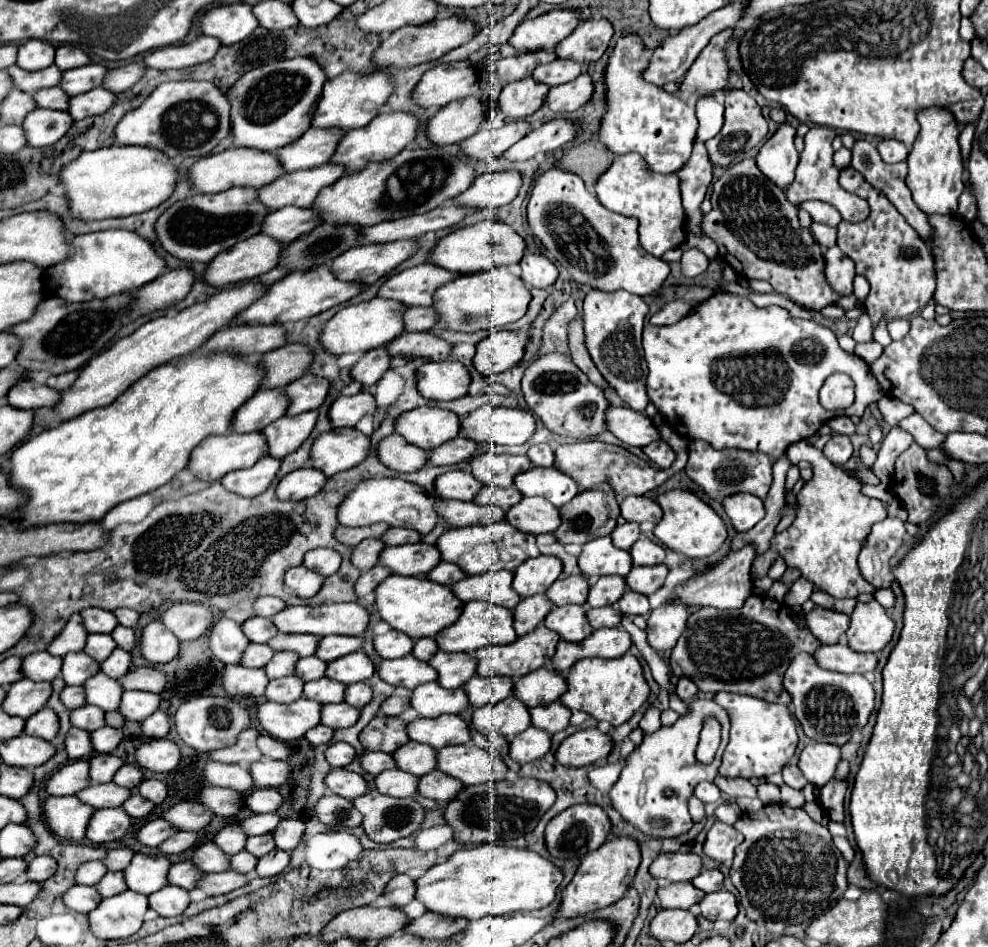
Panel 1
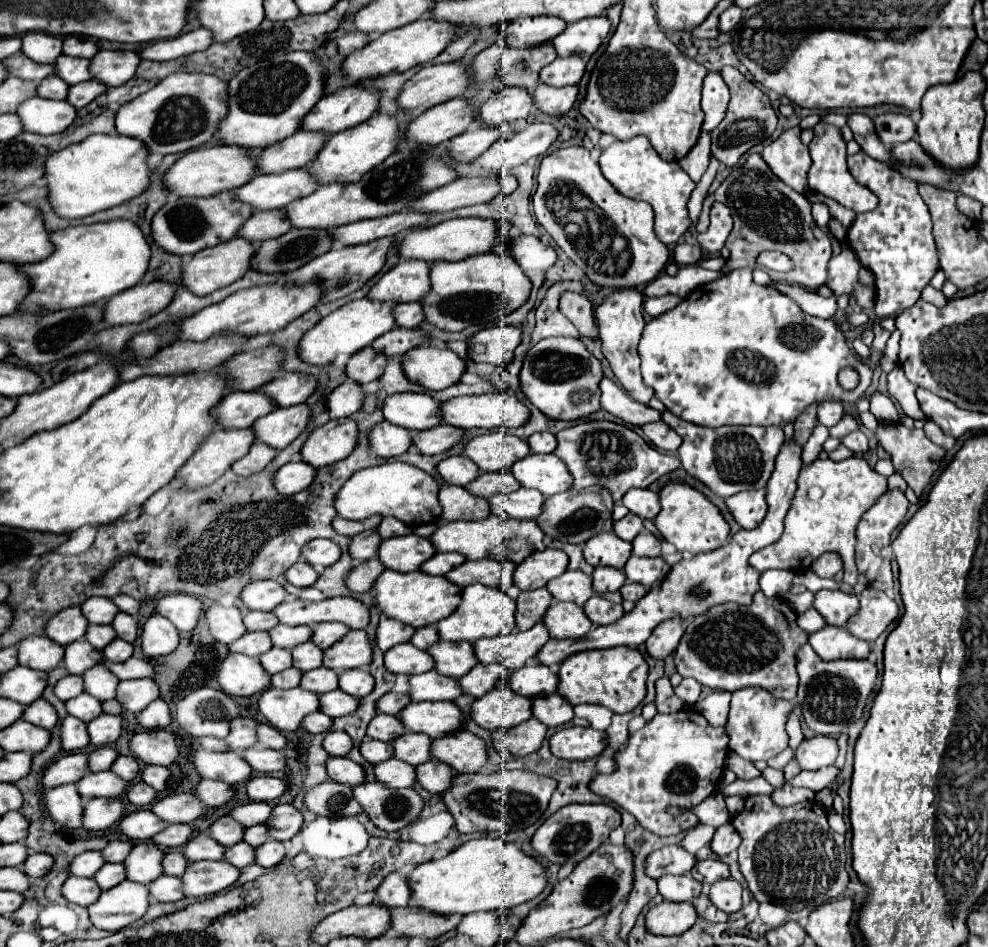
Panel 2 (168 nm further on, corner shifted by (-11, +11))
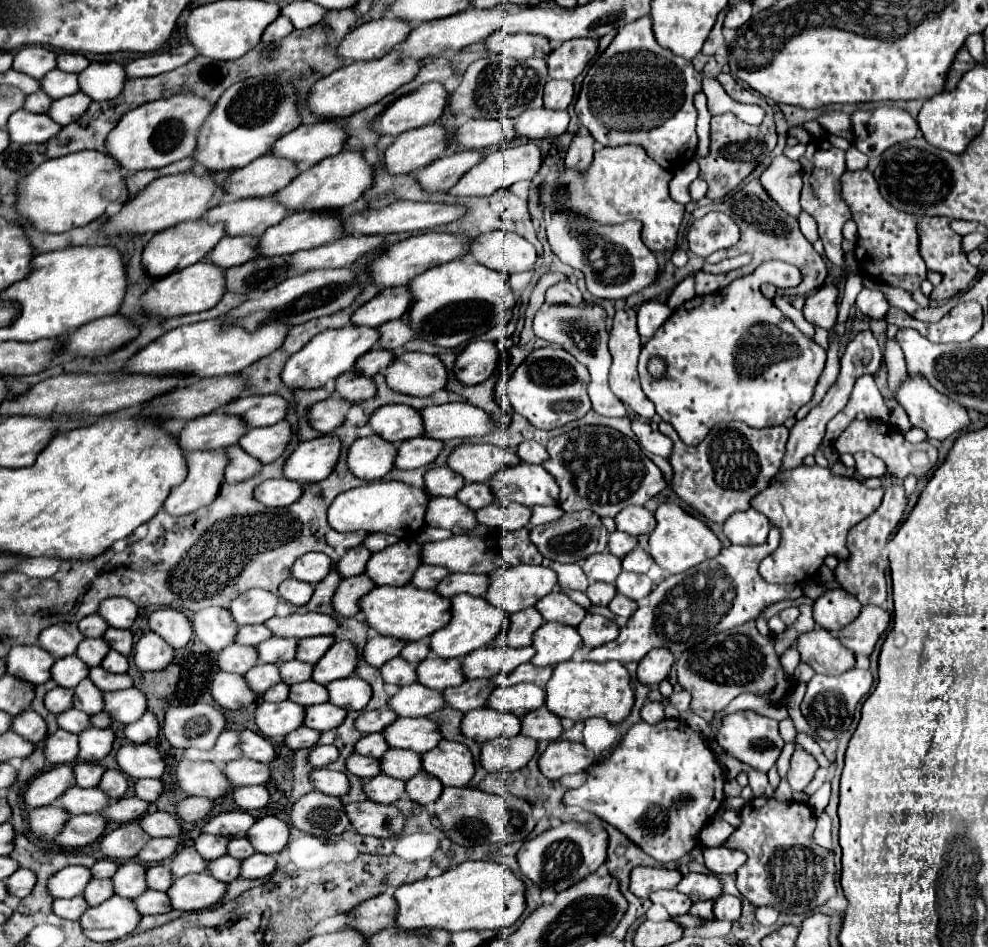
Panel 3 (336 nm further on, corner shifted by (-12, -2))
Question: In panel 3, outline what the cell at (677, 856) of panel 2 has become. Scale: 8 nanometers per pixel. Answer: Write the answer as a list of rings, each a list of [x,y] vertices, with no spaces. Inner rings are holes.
[[[635,867],[629,877],[629,889],[635,897],[647,899],[649,893],[659,889],[675,889],[681,881],[681,873],[677,869],[667,867]]]

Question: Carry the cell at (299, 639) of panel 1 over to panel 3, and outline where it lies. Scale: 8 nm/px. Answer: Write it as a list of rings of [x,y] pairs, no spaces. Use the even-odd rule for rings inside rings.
[[[269,637],[269,641],[263,641],[257,645],[259,661],[261,663],[285,663],[295,657],[297,641],[295,639],[281,639],[281,637]]]

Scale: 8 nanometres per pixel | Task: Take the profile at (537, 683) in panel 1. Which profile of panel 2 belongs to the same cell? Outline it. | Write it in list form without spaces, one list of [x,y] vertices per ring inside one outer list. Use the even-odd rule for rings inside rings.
[[[528,662],[524,668],[508,676],[508,686],[526,698],[536,698],[558,692],[558,674],[546,664]]]

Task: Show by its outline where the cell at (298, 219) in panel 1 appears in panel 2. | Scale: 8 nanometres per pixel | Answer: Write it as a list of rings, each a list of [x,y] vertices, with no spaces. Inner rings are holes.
[[[272,210],[272,212],[254,212],[246,224],[240,228],[238,236],[252,240],[254,244],[260,244],[272,236],[280,236],[292,228],[286,210]]]

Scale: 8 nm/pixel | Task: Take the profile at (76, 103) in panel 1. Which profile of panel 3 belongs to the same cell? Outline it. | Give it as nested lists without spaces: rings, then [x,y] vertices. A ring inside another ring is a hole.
[[[79,91],[75,95],[69,95],[69,97],[53,101],[53,105],[49,107],[47,115],[53,121],[57,121],[61,127],[65,127],[65,125],[77,121],[85,113],[85,109],[89,107],[89,103],[91,103],[91,99],[85,93]]]

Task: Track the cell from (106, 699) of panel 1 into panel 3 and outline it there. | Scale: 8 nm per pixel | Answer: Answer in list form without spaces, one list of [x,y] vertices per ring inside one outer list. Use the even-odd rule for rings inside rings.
[[[83,679],[75,689],[73,689],[73,703],[89,715],[101,713],[103,711],[103,691],[99,691],[91,679]]]

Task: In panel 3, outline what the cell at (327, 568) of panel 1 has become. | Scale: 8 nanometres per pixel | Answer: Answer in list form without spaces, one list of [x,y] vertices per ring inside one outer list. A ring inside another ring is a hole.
[[[305,553],[293,563],[291,577],[315,585],[321,579],[325,579],[329,571],[331,571],[331,559],[325,553]]]

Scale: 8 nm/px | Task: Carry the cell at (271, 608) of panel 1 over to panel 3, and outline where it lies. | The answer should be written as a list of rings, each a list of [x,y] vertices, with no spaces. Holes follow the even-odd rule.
[[[249,589],[231,601],[229,611],[237,621],[237,625],[265,623],[269,617],[275,615],[277,603],[279,599],[273,593],[265,589]]]

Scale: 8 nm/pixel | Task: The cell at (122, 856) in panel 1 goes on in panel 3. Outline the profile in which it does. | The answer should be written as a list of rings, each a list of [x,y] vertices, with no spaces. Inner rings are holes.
[[[101,859],[91,867],[91,875],[95,879],[109,879],[115,875],[115,871],[117,871],[117,863],[113,863],[109,859]]]

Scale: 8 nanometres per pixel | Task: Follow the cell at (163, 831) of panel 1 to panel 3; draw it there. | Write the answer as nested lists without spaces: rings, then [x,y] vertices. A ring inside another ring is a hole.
[[[123,823],[99,839],[99,851],[113,861],[135,859],[135,855],[145,847],[149,839],[151,837],[143,833],[137,823]]]

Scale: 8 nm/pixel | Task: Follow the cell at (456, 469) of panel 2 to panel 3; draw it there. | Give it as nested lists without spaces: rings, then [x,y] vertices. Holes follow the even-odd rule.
[[[433,467],[425,473],[425,489],[433,497],[453,497],[463,485],[463,477],[449,467]]]

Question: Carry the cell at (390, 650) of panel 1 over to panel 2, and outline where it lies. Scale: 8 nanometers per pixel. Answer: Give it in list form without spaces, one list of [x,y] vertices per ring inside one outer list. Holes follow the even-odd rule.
[[[386,618],[386,620],[380,620],[380,624],[378,624],[376,644],[378,644],[378,648],[382,652],[386,652],[386,650],[390,650],[396,644],[410,642],[414,632],[416,630],[412,626],[408,626],[404,622],[398,622],[398,620],[392,620],[392,618]]]

